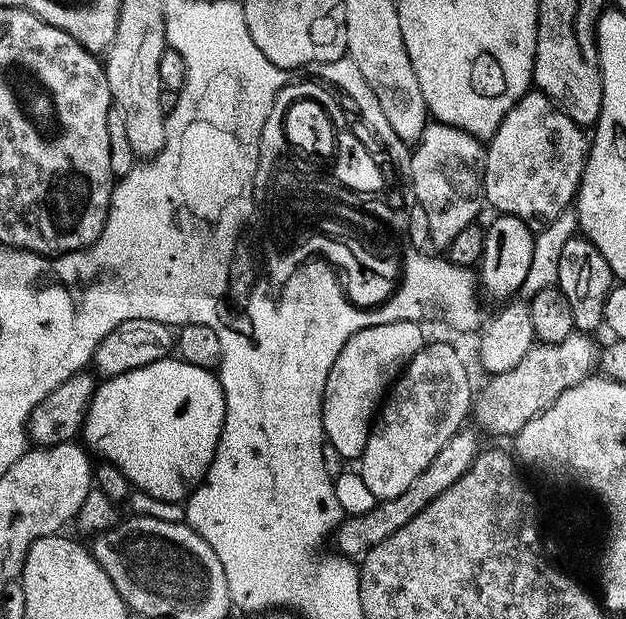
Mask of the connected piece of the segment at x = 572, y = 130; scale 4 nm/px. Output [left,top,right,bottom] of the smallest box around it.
[480,92,588,220]

